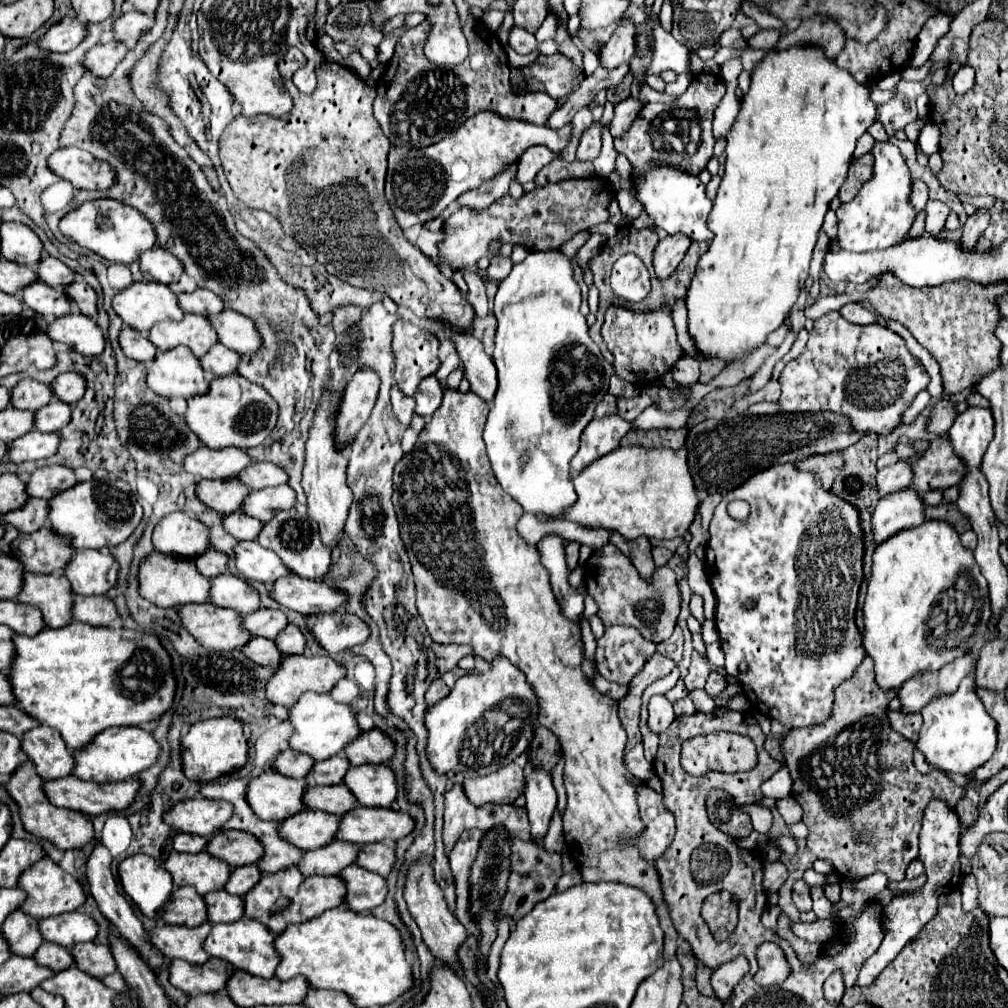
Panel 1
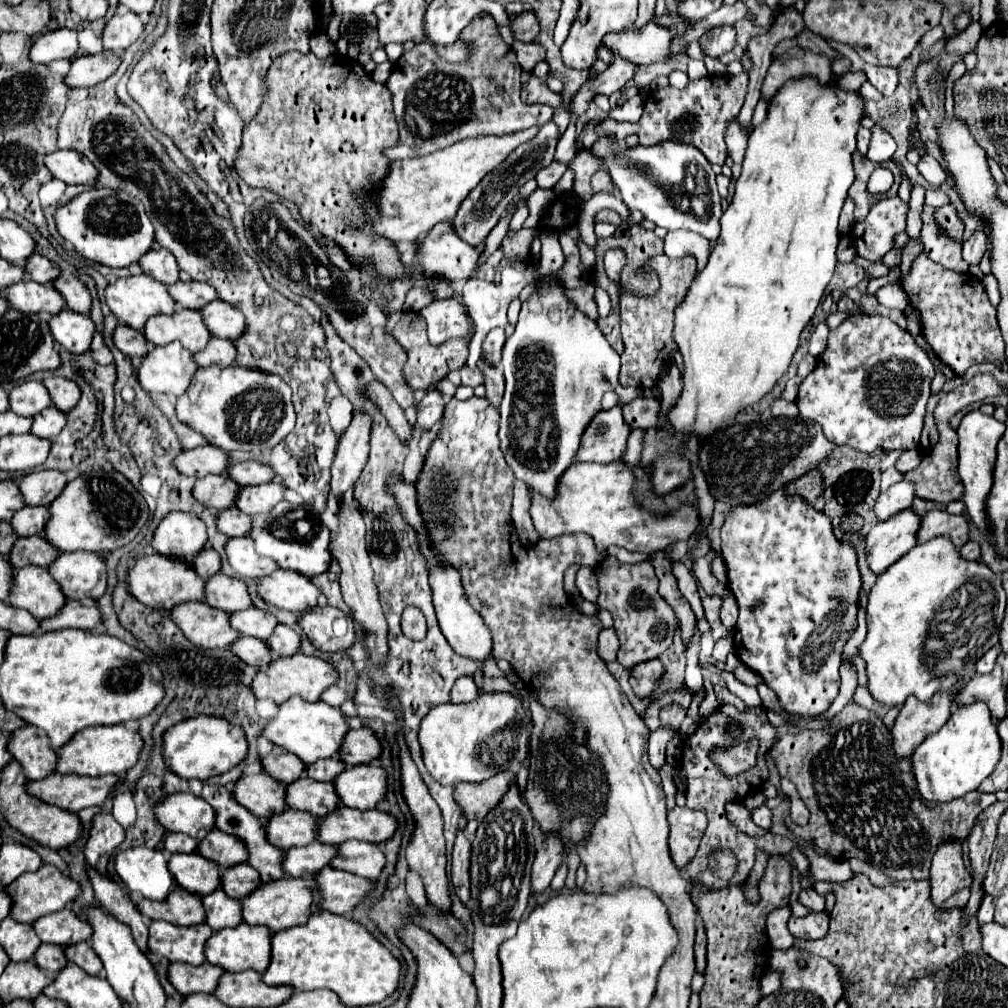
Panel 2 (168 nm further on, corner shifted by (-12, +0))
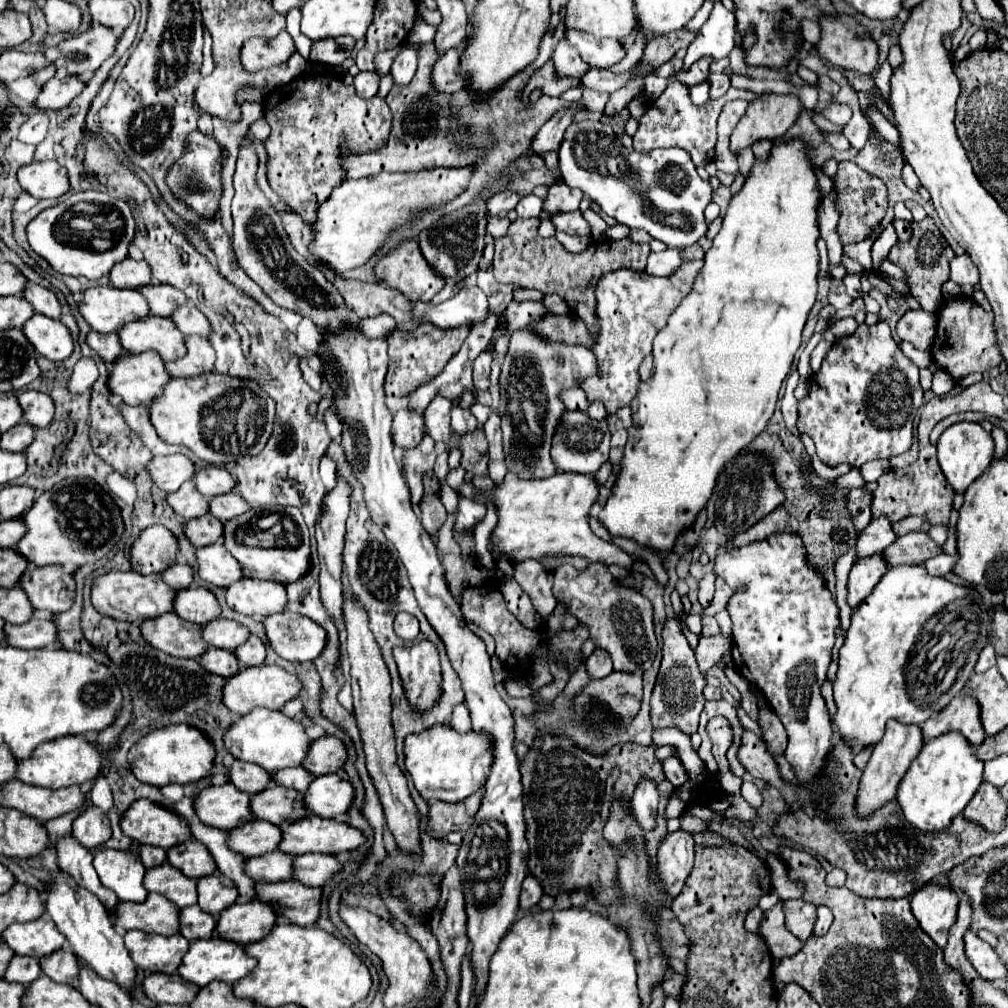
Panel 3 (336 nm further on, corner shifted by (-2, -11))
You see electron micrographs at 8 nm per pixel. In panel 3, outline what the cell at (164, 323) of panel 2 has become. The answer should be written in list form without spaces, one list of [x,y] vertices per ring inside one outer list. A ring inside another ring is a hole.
[[[148,316],[146,320],[126,324],[126,328],[118,332],[118,338],[124,350],[132,354],[156,350],[166,362],[178,360],[186,354],[186,340],[170,318]]]

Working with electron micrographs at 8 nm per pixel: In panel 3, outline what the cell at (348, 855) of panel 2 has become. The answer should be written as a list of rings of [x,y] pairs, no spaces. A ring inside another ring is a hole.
[[[306,854],[296,858],[294,880],[300,880],[306,886],[324,886],[342,872],[342,868],[342,862],[332,854]]]

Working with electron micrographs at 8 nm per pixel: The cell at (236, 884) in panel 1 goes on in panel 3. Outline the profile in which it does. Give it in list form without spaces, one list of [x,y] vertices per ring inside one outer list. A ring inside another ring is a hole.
[[[220,872],[198,880],[198,906],[212,916],[220,916],[222,910],[230,908],[238,900],[238,890],[232,880],[226,880]]]

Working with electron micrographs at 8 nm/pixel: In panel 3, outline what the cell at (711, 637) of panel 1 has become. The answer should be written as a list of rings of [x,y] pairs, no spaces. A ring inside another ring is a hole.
[[[718,634],[718,636],[712,636],[712,638],[700,638],[698,642],[698,648],[696,648],[696,662],[698,662],[698,668],[702,668],[702,672],[706,672],[708,668],[712,668],[714,664],[720,662],[722,654],[730,648],[730,636],[726,634]]]

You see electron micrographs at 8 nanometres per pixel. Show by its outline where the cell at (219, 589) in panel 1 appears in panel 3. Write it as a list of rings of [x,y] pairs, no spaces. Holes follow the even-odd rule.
[[[190,586],[186,590],[178,590],[174,600],[174,610],[184,620],[196,624],[208,624],[216,620],[222,612],[216,594],[202,586]]]

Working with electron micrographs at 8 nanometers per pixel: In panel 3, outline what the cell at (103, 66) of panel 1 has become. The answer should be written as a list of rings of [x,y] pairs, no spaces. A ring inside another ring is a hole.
[[[68,76],[64,80],[58,78],[50,78],[40,96],[36,98],[36,106],[46,110],[46,108],[64,108],[66,104],[70,104],[82,90],[86,88],[86,84],[82,80],[78,80],[78,76]]]

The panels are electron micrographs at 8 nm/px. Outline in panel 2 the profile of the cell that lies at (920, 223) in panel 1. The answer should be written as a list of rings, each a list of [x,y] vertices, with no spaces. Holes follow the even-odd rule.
[[[922,253],[916,257],[910,275],[904,275],[902,289],[908,293],[910,305],[922,315],[922,333],[932,351],[958,377],[976,363],[990,361],[994,365],[1002,365],[1006,361],[996,307],[990,303],[986,289],[974,275],[948,271]]]

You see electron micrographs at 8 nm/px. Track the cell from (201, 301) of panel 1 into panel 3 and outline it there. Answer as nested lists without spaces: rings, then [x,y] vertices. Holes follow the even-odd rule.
[[[148,284],[146,288],[138,288],[142,292],[152,308],[154,316],[172,316],[174,310],[188,302],[186,294],[168,286],[168,284]]]

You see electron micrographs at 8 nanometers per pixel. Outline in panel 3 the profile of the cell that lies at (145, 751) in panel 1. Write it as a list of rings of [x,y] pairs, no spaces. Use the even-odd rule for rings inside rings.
[[[62,736],[58,740],[50,740],[50,744],[40,744],[34,750],[34,756],[20,760],[18,766],[18,780],[44,786],[44,788],[68,788],[72,784],[84,784],[88,780],[96,780],[102,770],[102,752],[98,750],[96,742],[90,742],[84,736]]]

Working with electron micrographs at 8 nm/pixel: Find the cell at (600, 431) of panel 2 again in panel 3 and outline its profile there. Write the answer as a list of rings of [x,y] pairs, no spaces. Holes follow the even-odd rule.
[[[566,412],[558,432],[554,434],[552,456],[556,468],[562,472],[578,472],[578,474],[596,474],[598,468],[608,462],[610,454],[610,432],[606,420],[594,420],[582,412]]]

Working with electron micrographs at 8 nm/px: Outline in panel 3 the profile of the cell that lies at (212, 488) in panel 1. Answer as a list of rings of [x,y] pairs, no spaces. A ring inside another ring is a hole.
[[[186,482],[174,494],[168,494],[168,504],[184,520],[192,520],[208,514],[208,498],[202,496],[192,482]]]

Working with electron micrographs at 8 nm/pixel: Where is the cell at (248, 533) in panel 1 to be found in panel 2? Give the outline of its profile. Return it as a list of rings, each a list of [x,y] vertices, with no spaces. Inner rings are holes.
[[[232,505],[224,511],[218,511],[216,529],[220,529],[220,533],[224,533],[228,537],[248,537],[250,517],[246,513],[240,513],[240,509],[236,509]]]

